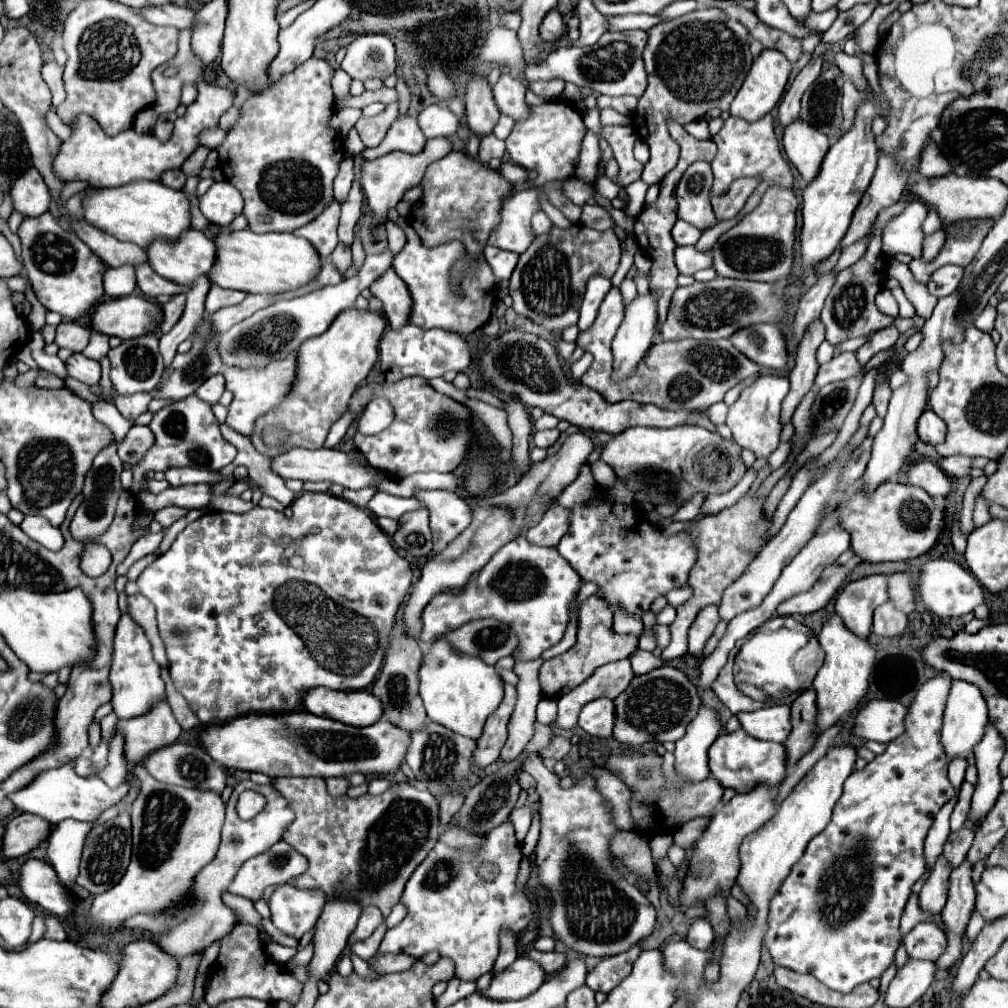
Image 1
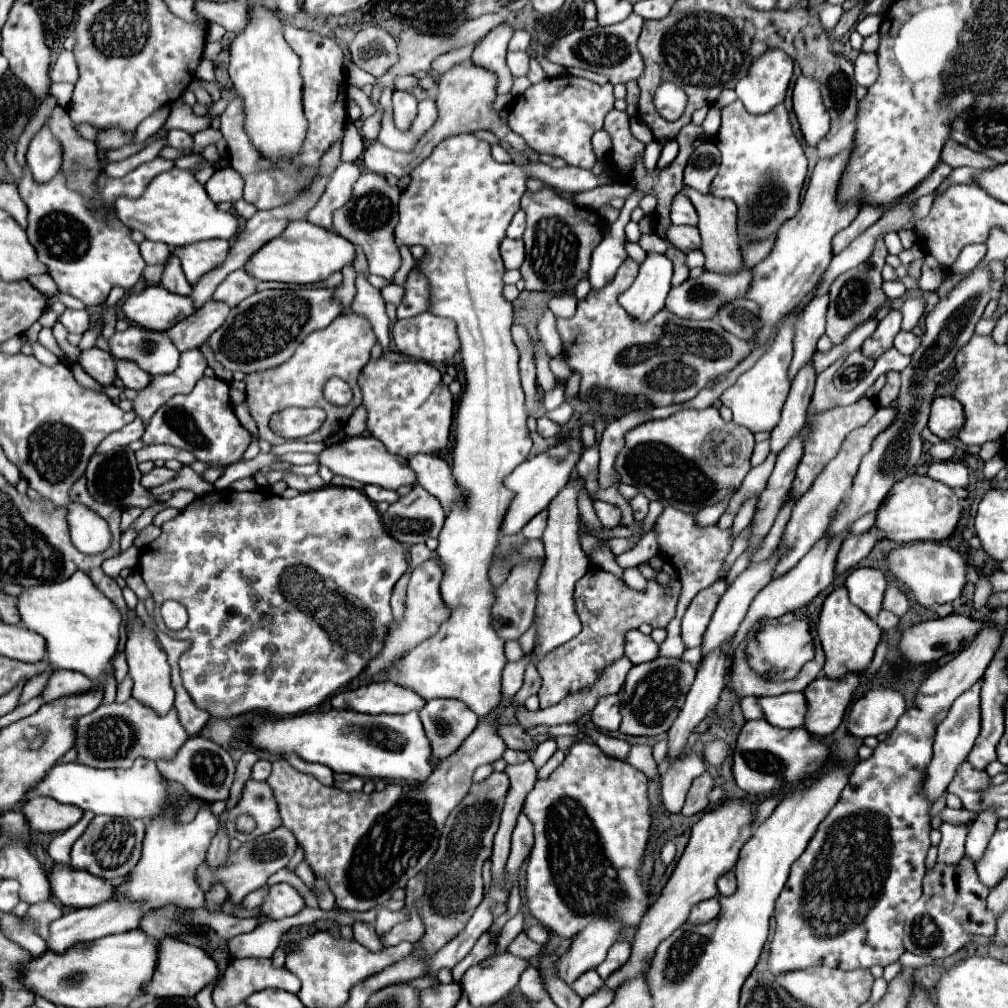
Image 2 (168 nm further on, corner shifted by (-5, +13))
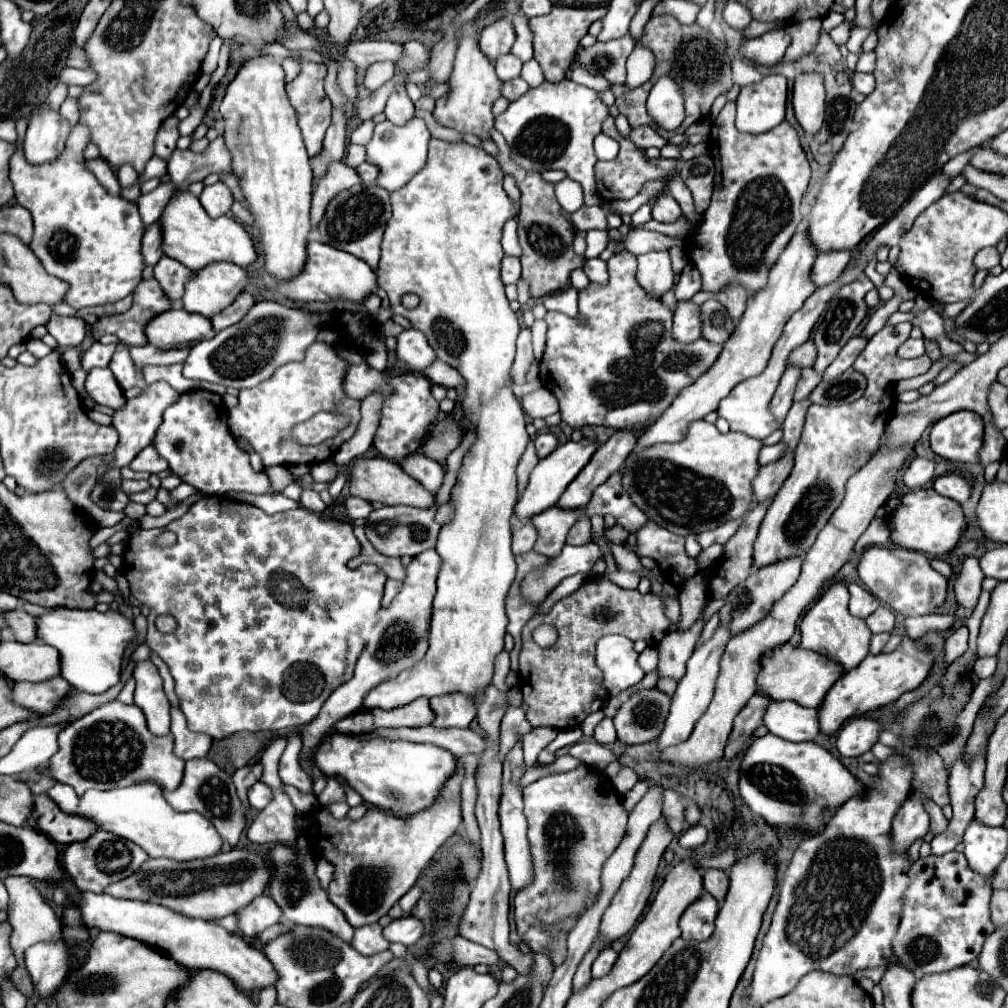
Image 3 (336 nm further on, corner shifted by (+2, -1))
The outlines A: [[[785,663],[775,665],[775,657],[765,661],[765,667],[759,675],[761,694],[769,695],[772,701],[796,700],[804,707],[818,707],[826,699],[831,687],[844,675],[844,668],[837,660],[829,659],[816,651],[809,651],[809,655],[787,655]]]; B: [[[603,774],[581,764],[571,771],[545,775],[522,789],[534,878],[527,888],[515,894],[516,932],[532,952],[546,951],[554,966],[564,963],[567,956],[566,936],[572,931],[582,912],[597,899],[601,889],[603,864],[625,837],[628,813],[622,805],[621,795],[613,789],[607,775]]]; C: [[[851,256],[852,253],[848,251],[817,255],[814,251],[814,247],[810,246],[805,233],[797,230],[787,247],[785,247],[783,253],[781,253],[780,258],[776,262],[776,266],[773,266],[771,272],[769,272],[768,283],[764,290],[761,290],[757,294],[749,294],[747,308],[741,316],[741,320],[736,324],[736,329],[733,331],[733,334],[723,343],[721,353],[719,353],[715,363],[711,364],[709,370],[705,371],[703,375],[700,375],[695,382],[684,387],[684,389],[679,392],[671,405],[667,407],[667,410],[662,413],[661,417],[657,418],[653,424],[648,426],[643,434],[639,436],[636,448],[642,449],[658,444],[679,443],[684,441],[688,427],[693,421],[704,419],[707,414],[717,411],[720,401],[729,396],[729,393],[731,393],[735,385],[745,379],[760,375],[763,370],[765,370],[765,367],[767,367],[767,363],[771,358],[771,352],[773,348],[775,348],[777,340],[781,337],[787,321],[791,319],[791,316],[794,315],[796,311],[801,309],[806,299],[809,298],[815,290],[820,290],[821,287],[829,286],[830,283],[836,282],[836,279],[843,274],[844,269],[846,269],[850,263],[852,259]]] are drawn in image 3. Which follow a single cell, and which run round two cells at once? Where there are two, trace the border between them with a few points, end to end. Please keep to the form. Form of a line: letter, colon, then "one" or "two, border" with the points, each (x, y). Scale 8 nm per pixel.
A: one
B: one
C: two, border (817, 255), (809, 269), (809, 280), (816, 289)

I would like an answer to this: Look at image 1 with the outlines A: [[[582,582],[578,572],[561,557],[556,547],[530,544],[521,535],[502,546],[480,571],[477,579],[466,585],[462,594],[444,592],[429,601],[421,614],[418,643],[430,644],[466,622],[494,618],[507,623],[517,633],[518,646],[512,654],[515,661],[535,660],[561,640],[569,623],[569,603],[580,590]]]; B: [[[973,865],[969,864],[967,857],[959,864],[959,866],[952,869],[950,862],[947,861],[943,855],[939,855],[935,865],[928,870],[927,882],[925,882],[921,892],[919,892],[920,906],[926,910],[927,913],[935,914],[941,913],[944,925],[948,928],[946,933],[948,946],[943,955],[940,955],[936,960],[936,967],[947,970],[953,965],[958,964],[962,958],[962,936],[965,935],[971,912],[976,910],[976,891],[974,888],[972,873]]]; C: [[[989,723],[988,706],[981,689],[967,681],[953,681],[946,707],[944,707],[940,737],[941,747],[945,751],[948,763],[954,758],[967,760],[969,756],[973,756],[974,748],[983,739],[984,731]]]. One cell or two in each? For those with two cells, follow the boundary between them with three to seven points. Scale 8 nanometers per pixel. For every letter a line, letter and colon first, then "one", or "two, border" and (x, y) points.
A: one
B: two, border (952, 869), (949, 874), (946, 901), (941, 912)
C: one

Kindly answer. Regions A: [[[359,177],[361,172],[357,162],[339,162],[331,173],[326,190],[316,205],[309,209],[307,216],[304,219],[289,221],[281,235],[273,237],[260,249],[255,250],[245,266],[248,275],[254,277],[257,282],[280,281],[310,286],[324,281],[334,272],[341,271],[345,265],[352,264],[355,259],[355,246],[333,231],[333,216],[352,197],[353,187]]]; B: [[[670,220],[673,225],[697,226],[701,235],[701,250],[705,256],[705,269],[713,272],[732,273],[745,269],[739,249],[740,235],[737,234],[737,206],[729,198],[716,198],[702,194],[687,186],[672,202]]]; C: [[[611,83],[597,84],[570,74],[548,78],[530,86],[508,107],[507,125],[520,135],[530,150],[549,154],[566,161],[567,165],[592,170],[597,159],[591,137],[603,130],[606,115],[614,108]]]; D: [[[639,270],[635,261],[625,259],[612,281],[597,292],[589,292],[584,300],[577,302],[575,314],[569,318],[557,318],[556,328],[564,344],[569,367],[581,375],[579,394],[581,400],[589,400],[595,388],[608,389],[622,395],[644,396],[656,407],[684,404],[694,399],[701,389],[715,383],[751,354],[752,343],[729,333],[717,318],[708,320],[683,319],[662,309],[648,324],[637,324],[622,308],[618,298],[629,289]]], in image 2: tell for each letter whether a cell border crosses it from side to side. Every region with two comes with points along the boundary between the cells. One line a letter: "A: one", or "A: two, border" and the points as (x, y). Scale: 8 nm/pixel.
A: two, border (304, 218), (309, 222), (332, 230)
B: two, border (683, 191), (697, 213), (697, 225)
C: one
D: one

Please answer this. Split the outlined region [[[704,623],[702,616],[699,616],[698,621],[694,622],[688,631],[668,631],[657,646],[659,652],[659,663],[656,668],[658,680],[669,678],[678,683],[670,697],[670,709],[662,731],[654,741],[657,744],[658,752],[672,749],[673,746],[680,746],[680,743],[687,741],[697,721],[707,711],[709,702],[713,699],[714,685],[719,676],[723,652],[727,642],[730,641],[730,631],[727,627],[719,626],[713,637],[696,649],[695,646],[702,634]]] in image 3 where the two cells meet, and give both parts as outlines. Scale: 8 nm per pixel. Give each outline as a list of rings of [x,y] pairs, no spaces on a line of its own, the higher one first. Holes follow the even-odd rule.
[[[699,616],[698,621],[694,622],[688,631],[666,632],[665,638],[657,646],[659,652],[659,663],[656,668],[658,680],[669,678],[680,683],[682,676],[686,673],[687,660],[691,658],[696,649],[695,646],[702,634],[704,623],[702,616]]]
[[[719,626],[713,637],[698,649],[694,649],[691,658],[687,660],[686,673],[670,697],[669,713],[666,716],[661,733],[654,741],[657,744],[658,752],[672,749],[673,746],[680,746],[680,743],[687,741],[693,733],[697,721],[707,711],[709,702],[713,699],[714,685],[719,676],[720,662],[728,641],[730,641],[729,628]]]

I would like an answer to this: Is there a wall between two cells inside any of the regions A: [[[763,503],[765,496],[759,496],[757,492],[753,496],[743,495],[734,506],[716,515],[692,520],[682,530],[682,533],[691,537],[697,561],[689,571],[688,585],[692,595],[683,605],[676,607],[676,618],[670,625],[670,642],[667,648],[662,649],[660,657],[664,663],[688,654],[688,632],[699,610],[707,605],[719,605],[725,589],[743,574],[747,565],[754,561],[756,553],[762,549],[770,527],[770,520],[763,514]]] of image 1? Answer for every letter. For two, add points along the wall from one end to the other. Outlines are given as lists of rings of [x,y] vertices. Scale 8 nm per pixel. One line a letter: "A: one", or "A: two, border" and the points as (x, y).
A: one

